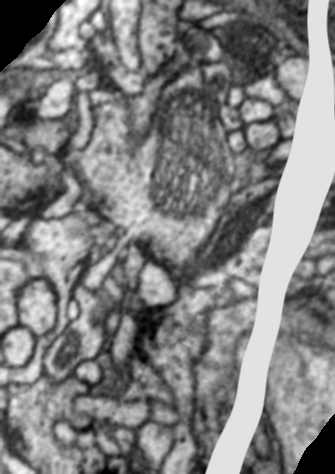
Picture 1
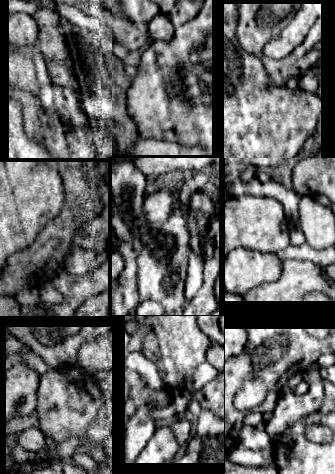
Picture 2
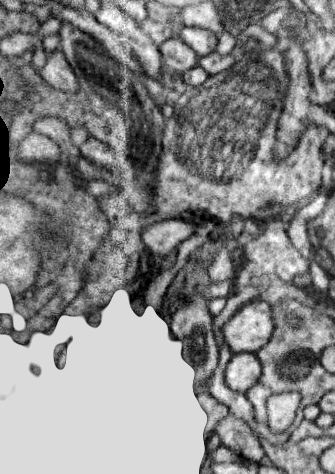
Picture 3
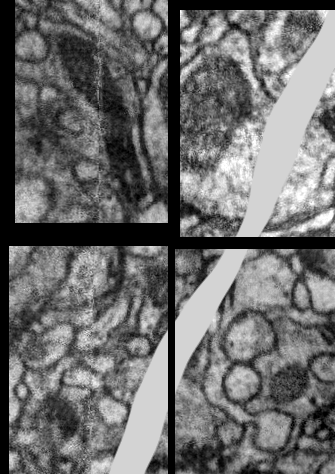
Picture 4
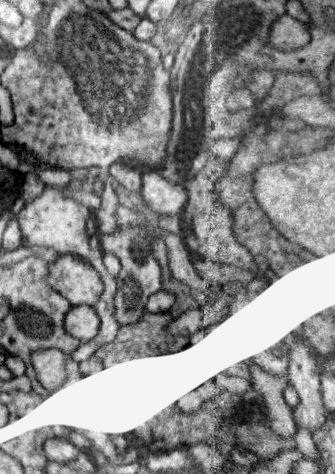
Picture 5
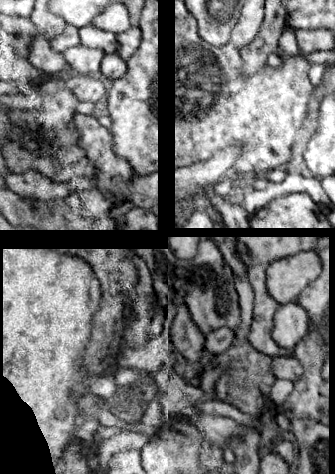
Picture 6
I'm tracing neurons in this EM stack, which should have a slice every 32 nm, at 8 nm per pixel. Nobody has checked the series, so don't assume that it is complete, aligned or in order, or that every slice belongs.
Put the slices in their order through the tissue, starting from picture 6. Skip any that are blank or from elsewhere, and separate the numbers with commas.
6, 2, 4, 5, 1, 3

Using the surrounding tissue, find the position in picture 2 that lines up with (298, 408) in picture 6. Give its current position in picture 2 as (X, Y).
(213, 396)

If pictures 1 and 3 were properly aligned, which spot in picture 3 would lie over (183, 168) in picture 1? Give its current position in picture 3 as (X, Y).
(228, 132)

